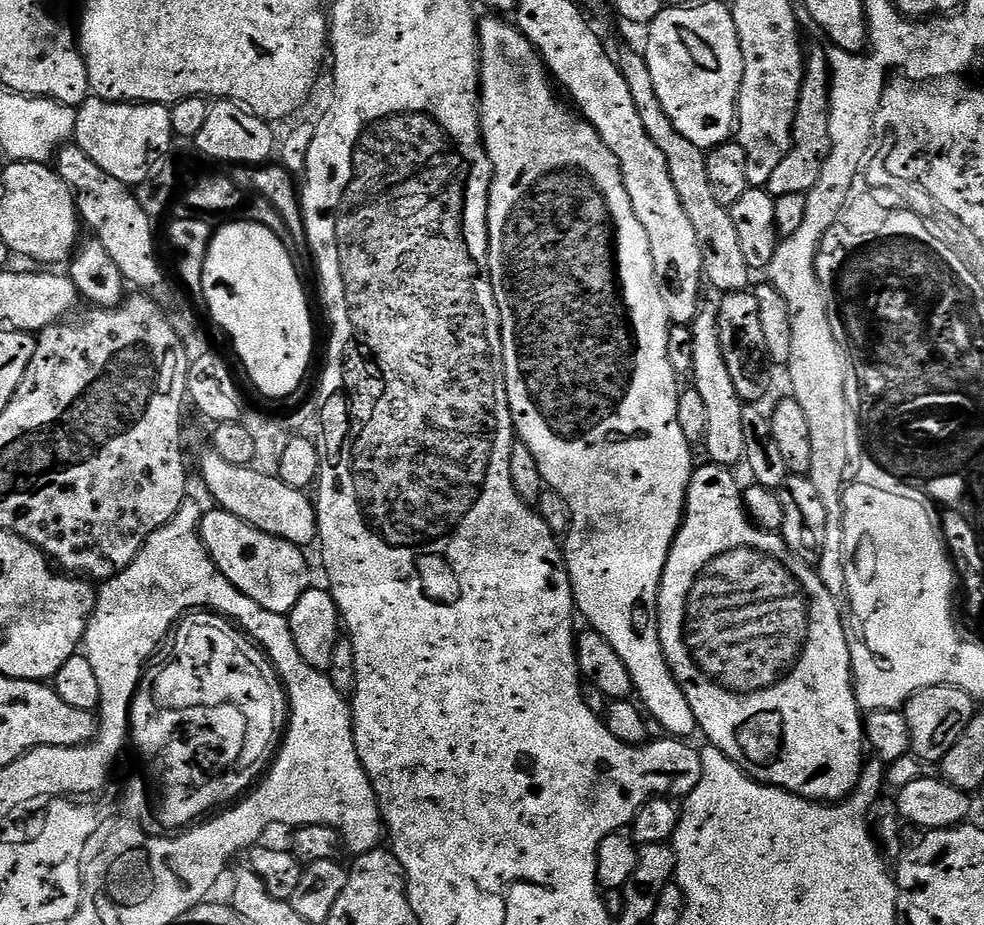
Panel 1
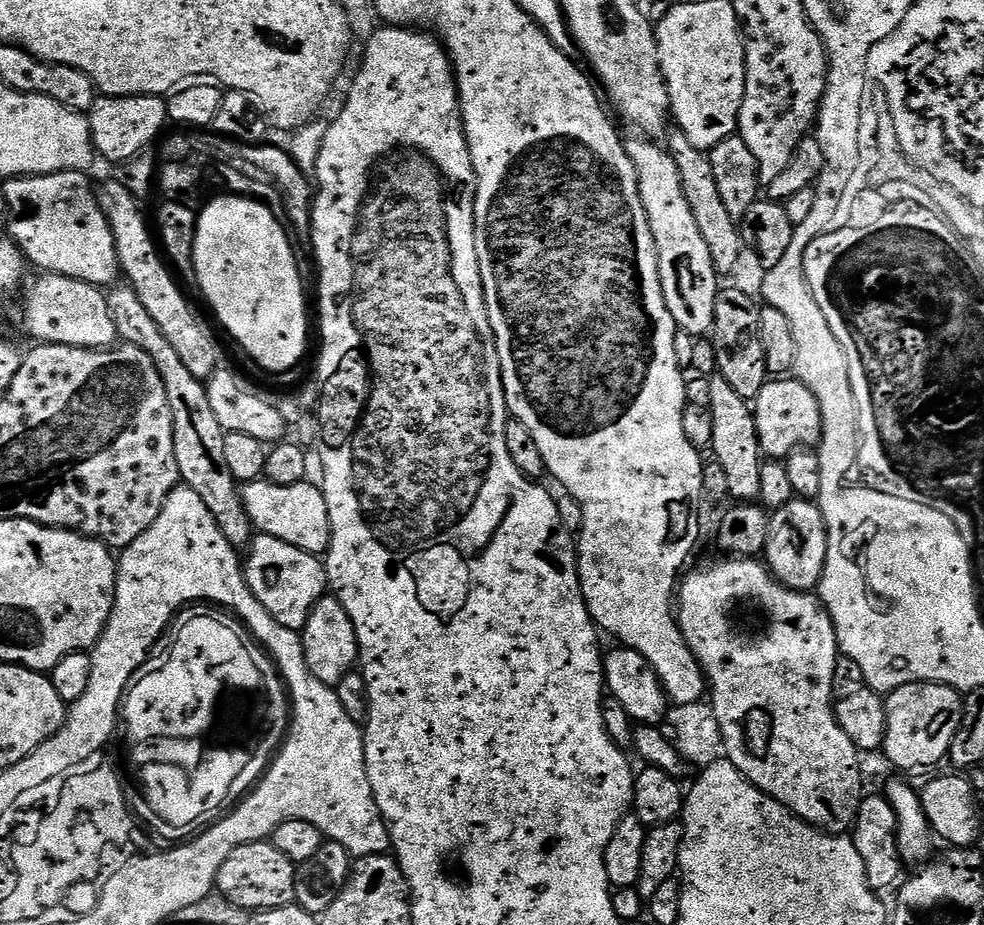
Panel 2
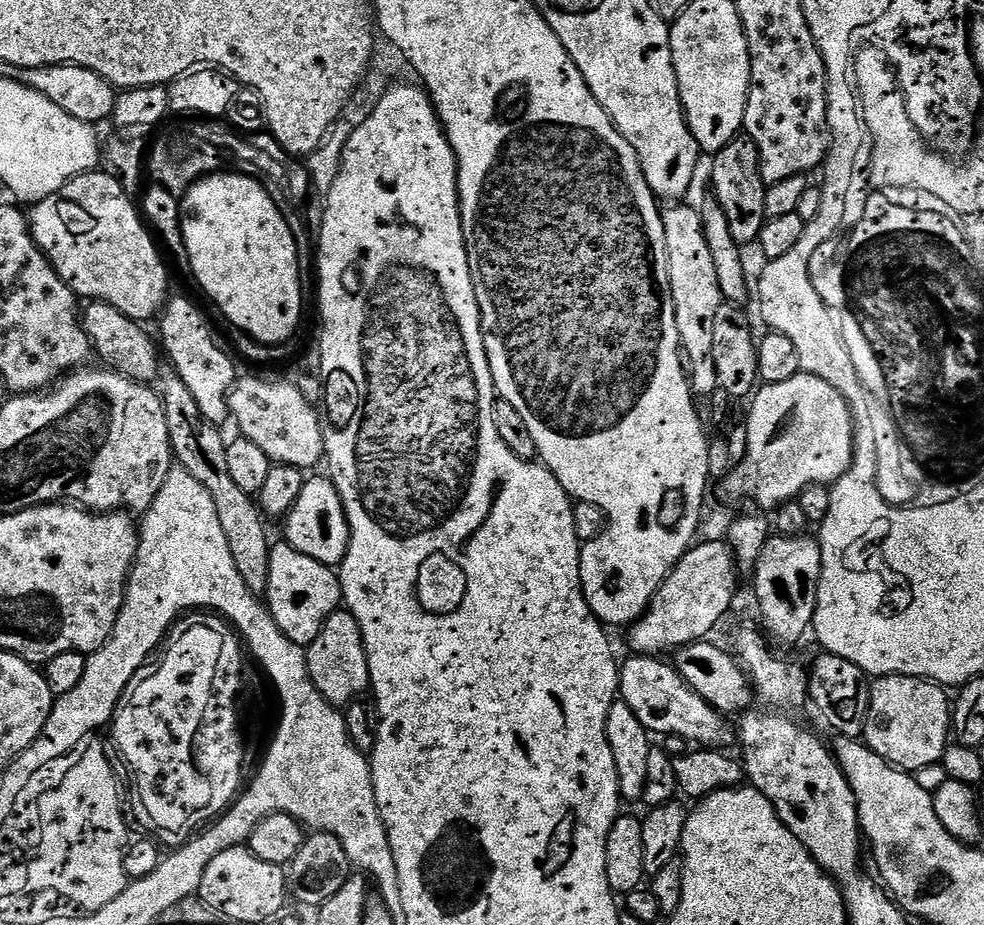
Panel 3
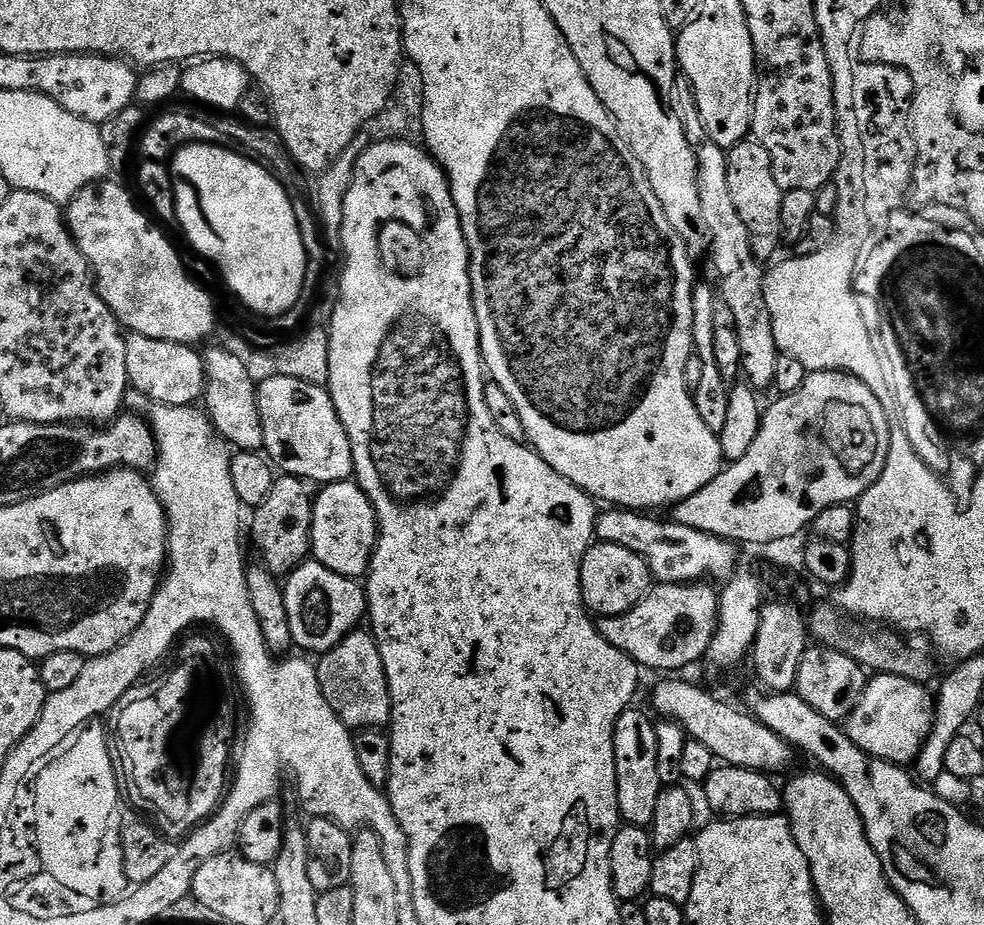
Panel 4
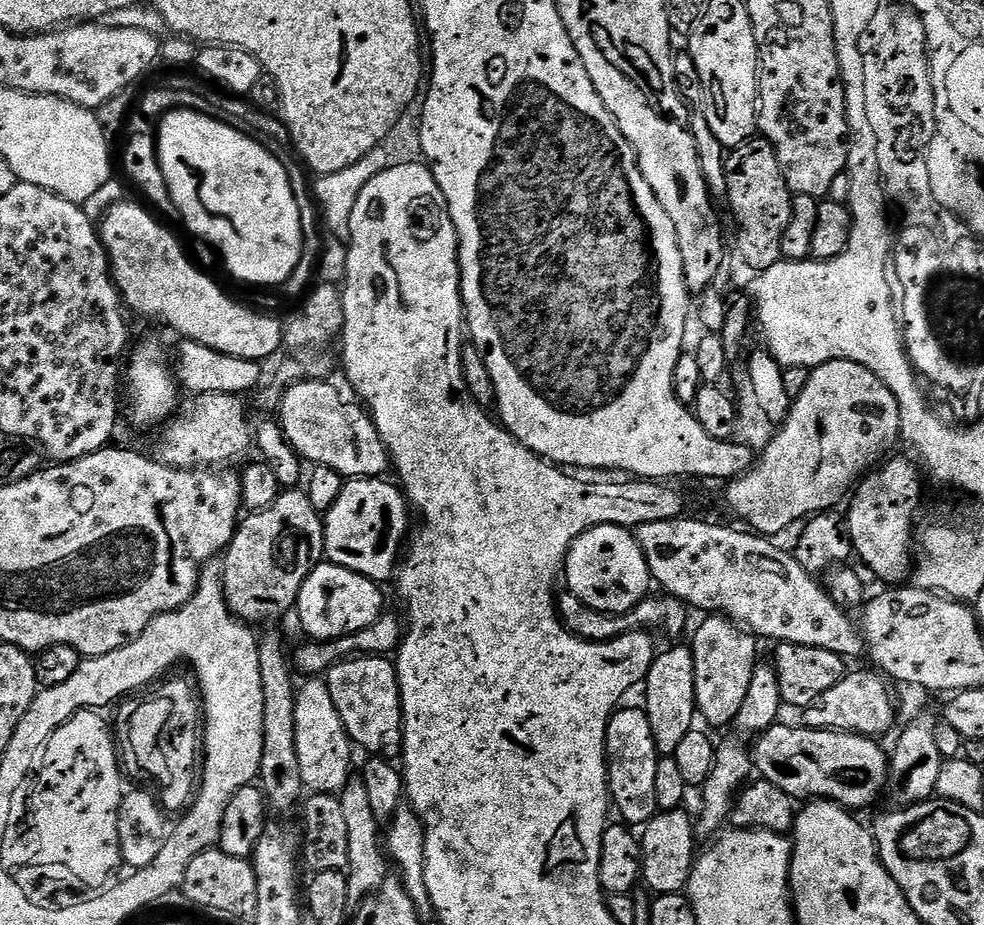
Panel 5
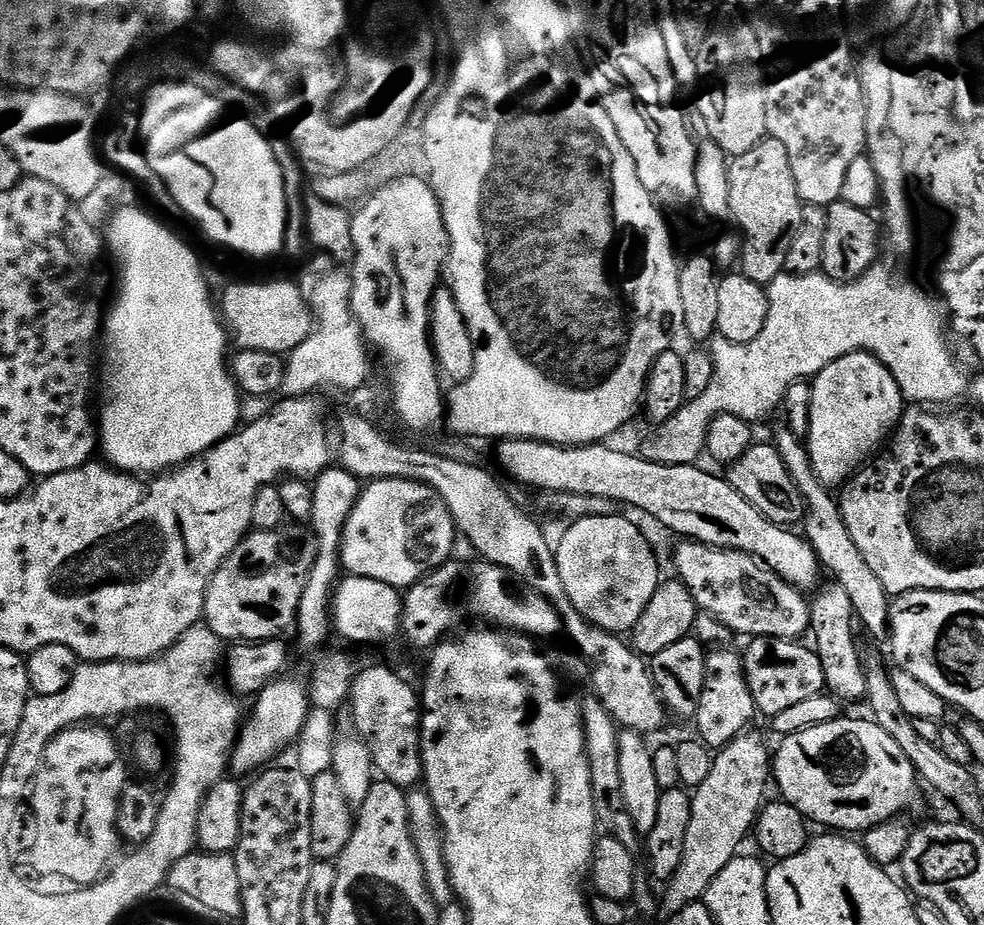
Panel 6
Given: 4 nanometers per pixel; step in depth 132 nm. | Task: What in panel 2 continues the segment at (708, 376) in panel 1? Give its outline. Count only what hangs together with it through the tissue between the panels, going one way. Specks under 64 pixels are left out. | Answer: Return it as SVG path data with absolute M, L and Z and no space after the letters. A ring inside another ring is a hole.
M719 374L713 375L708 384L708 404L712 407L712 452L714 462L722 466L726 474L726 492L736 502L756 502L760 499L762 466L764 460L760 451L760 439L756 429L756 417L749 401L738 398L730 382Z

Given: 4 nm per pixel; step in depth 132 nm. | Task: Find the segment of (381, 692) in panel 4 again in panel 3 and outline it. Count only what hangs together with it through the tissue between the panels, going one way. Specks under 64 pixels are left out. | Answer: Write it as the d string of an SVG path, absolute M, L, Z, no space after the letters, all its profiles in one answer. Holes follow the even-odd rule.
M338 610L322 626L322 630L306 648L309 677L322 698L333 707L344 710L348 705L359 701L363 692L369 691L372 679L370 666L364 649L364 639L360 627L351 612Z

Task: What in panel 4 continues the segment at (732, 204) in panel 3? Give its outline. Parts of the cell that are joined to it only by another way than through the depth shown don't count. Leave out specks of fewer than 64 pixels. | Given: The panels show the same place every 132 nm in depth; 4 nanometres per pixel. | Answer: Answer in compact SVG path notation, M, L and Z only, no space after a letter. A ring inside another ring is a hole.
M754 138L740 140L734 147L727 149L728 178L730 195L734 198L735 209L746 226L746 233L749 235L749 244L753 254L761 262L767 261L767 256L776 252L780 244L782 229L780 227L780 210L784 193L774 182L772 173L772 159L766 150Z

